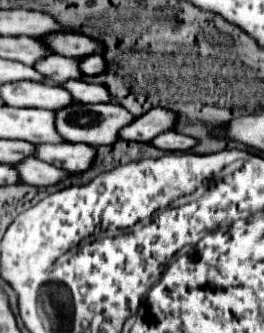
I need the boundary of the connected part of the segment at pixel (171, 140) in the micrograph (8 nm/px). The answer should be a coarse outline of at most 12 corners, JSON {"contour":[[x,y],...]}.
{"contour":[[165,131],[151,141],[157,149],[189,151],[197,139]]}

